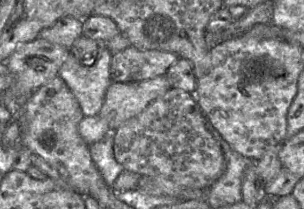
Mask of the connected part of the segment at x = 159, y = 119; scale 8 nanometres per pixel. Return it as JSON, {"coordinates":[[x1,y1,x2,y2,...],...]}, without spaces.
{"coordinates":[[171,88,111,133,114,136,114,157,129,172,161,176,183,187,205,189,216,182,225,170,221,146,208,131,204,113,193,95,179,88]]}

